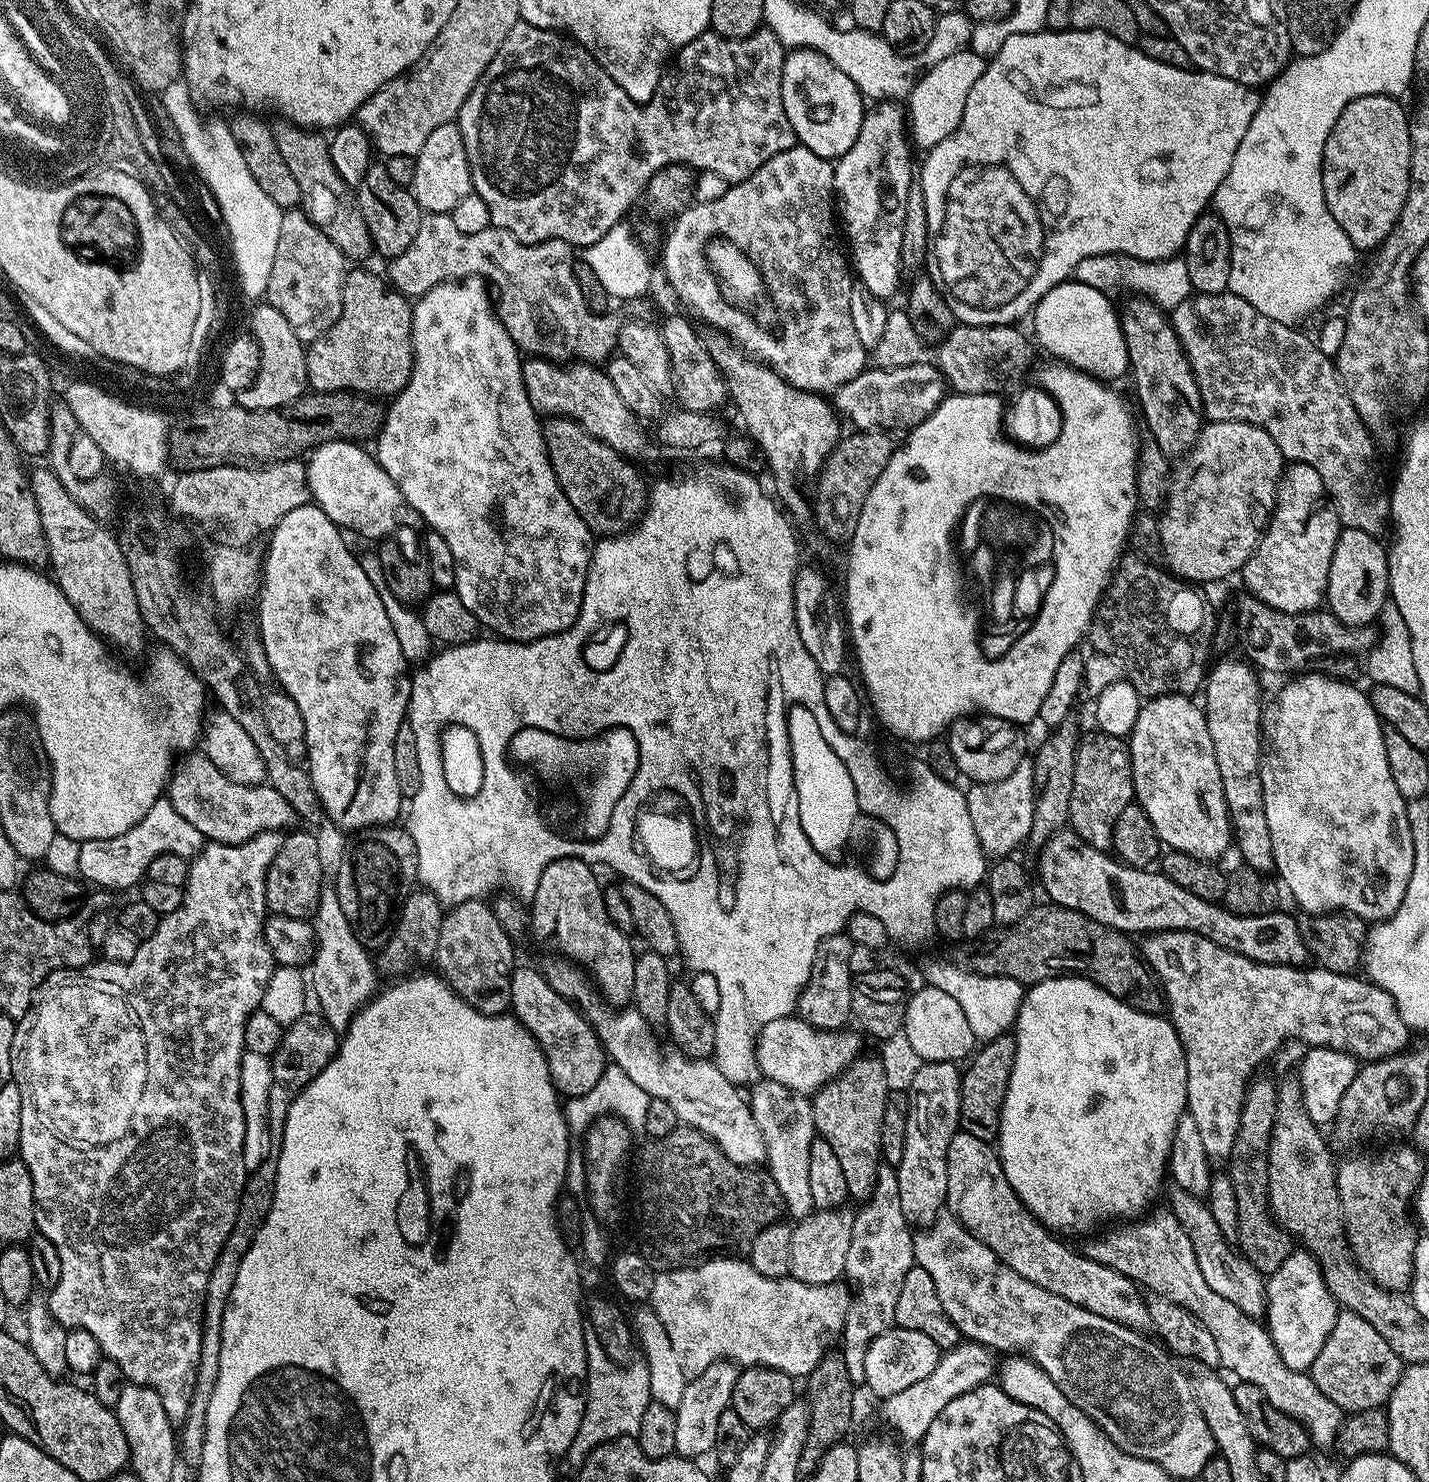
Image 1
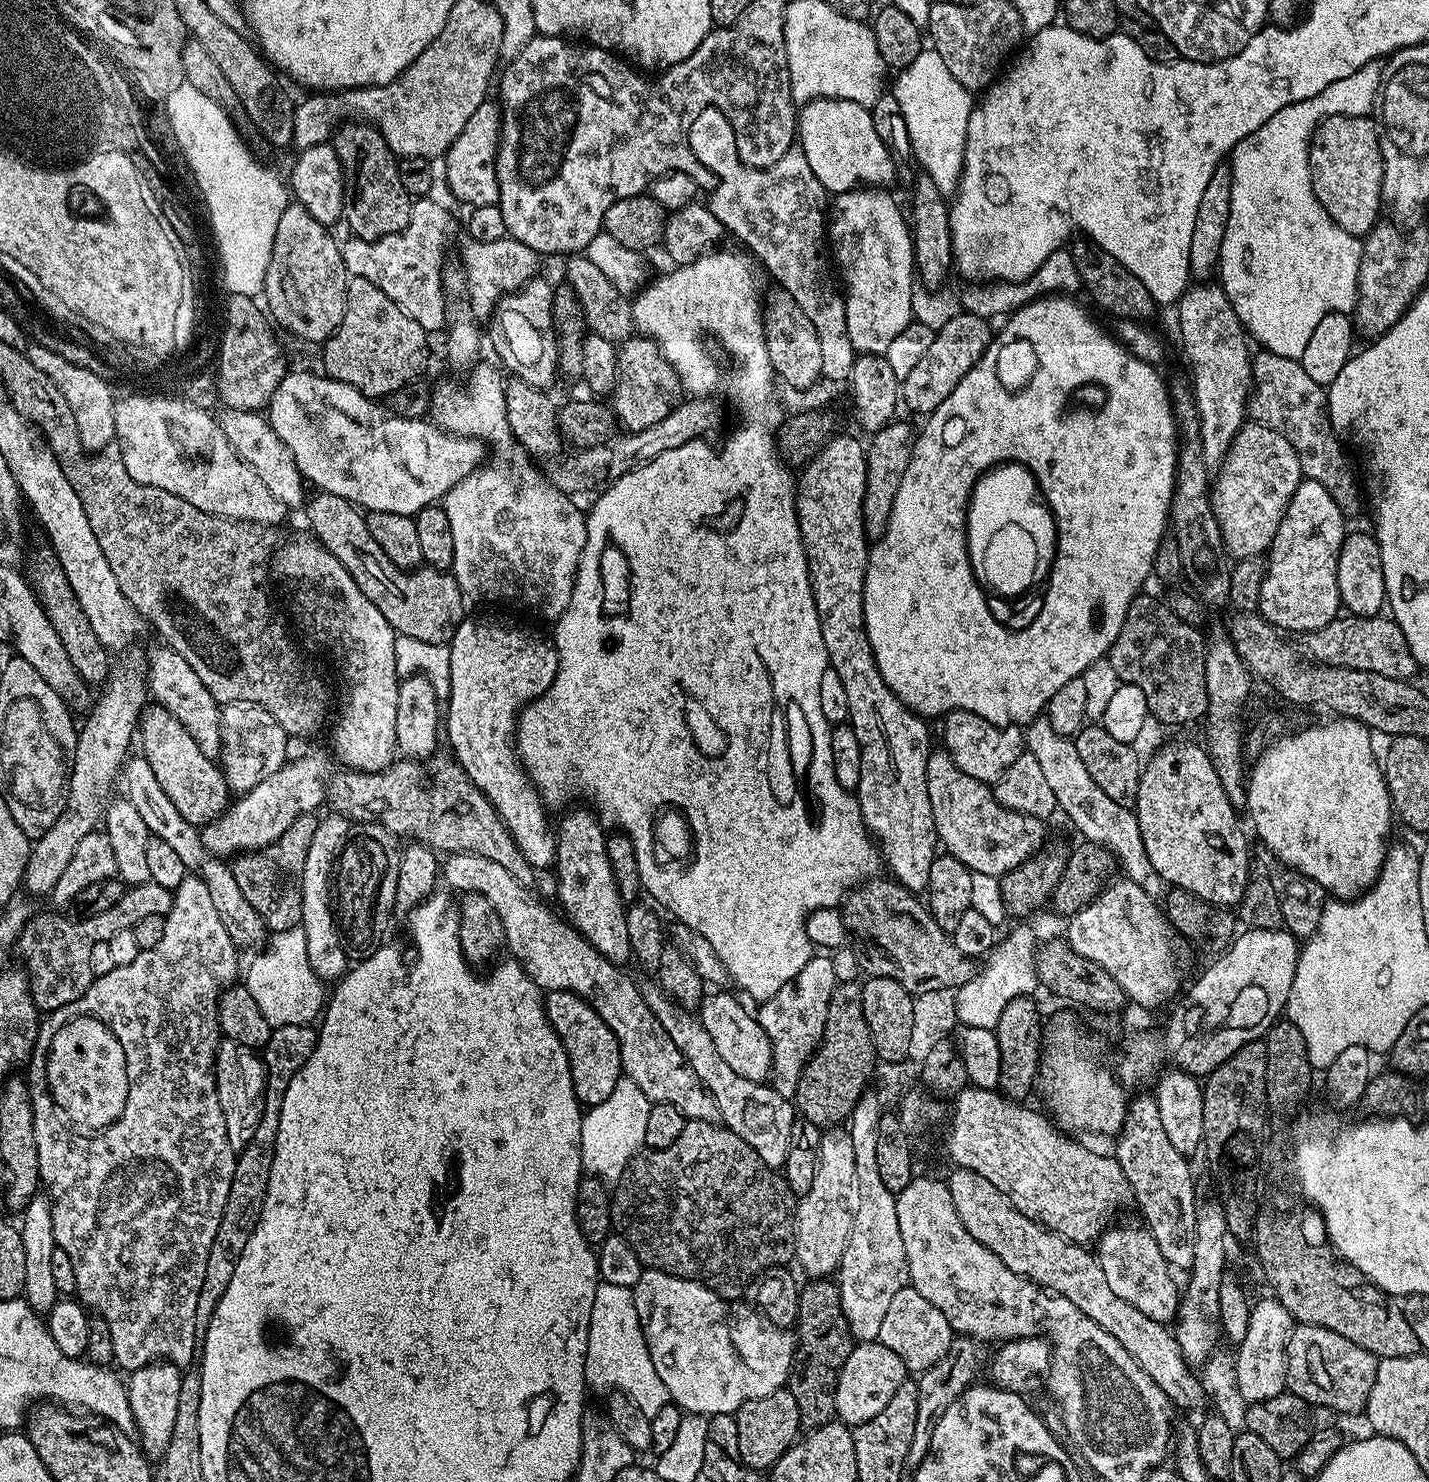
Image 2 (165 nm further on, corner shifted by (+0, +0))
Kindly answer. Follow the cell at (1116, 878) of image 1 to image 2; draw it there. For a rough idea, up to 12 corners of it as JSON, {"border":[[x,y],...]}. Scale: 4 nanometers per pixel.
{"border":[[946,750],[926,790],[943,851],[1004,876],[1046,843]]}

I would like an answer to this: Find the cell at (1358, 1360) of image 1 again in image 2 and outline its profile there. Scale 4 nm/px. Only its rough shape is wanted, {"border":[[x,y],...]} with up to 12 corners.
{"border":[[1322,1326],[1288,1335],[1286,1388],[1363,1413],[1378,1357]]}

